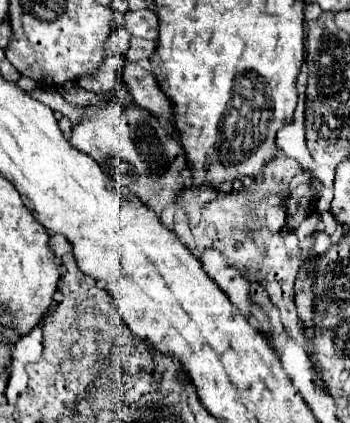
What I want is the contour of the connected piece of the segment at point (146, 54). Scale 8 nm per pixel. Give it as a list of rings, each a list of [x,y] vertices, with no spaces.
[[[132,37],[132,49],[128,49],[128,53],[126,53],[126,61],[138,63],[138,65],[150,69],[150,55],[154,53],[154,49],[156,49],[156,43]]]

